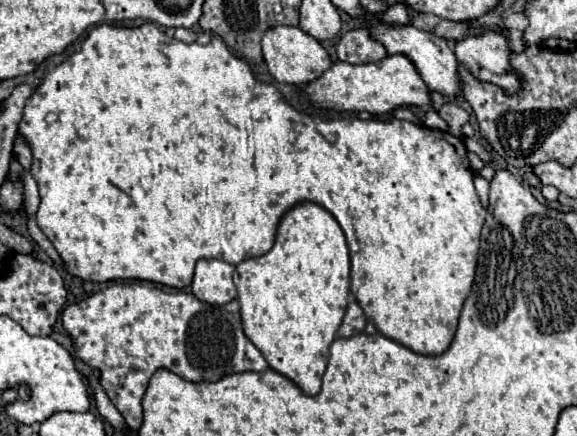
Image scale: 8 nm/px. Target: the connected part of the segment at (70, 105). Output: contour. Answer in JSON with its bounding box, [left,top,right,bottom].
[18,22,486,356]

